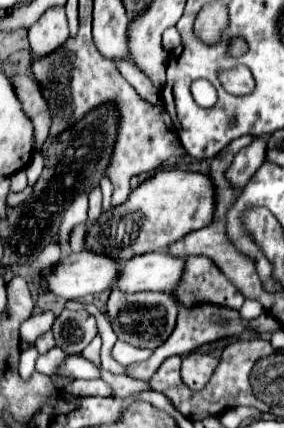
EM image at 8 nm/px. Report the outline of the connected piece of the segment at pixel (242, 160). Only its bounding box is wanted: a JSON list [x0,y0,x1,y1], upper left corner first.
[226,138,268,186]

